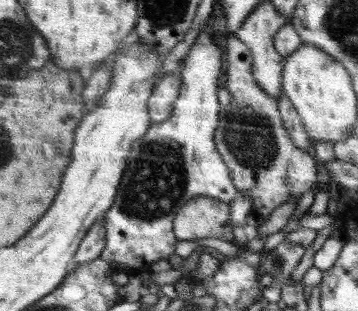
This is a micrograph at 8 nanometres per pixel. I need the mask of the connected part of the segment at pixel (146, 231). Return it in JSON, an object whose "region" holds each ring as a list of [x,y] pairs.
{"region":[[[208,22],[188,56],[182,60],[180,72],[184,83],[181,95],[173,104],[173,116],[165,123],[151,127],[142,138],[131,144],[114,203],[101,217],[106,244],[99,258],[115,266],[126,264],[134,270],[149,271],[153,262],[166,261],[170,254],[174,254],[174,210],[198,197],[213,197],[229,204],[239,195],[232,173],[216,147],[215,136],[221,118],[218,80],[224,70],[222,52],[212,42]]]}

